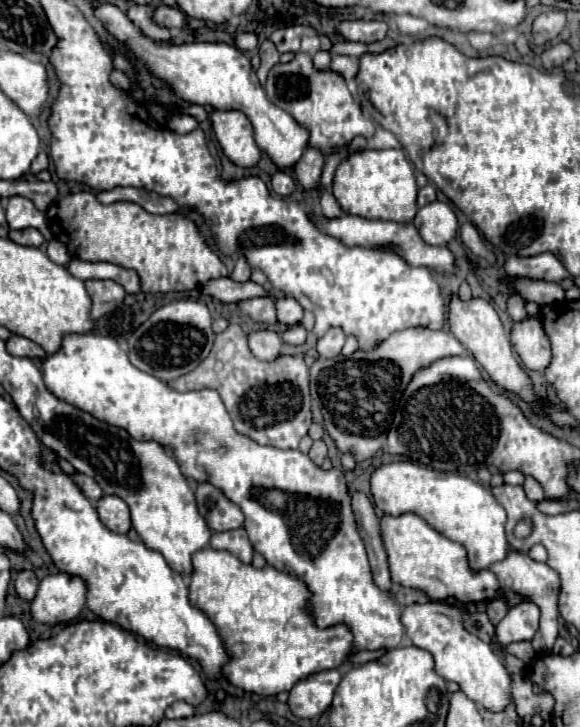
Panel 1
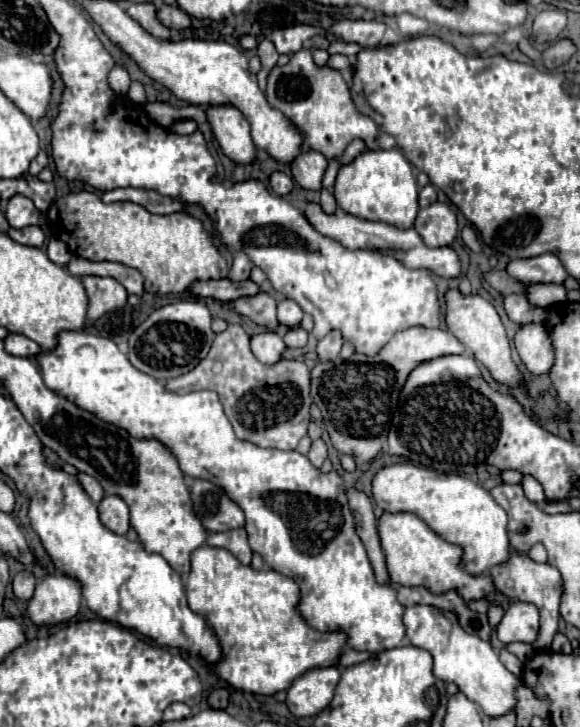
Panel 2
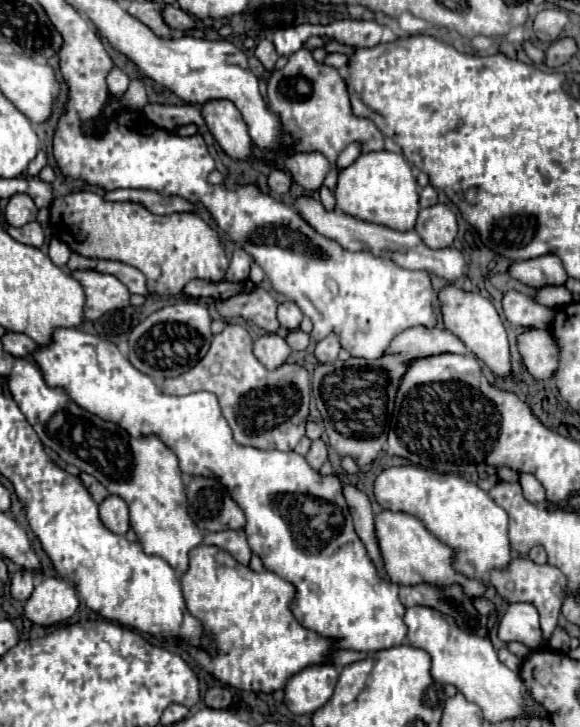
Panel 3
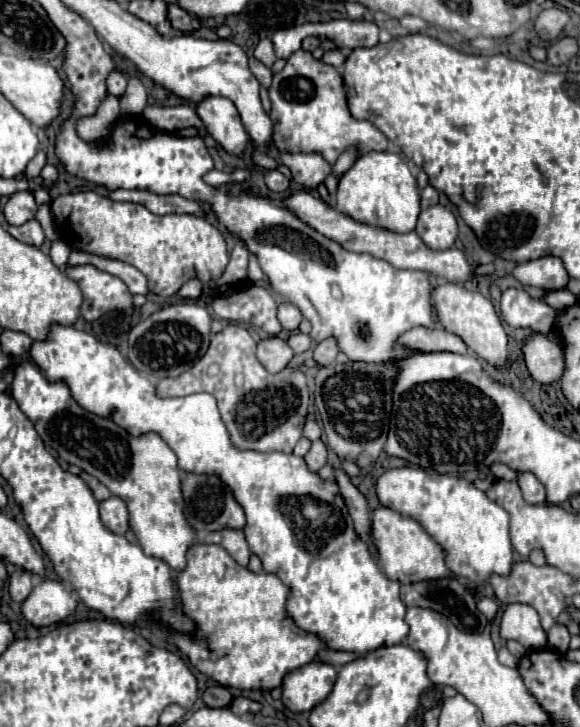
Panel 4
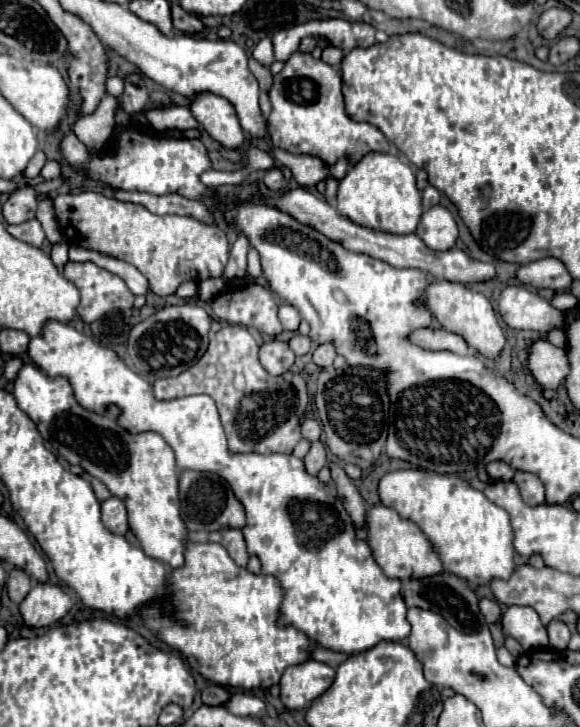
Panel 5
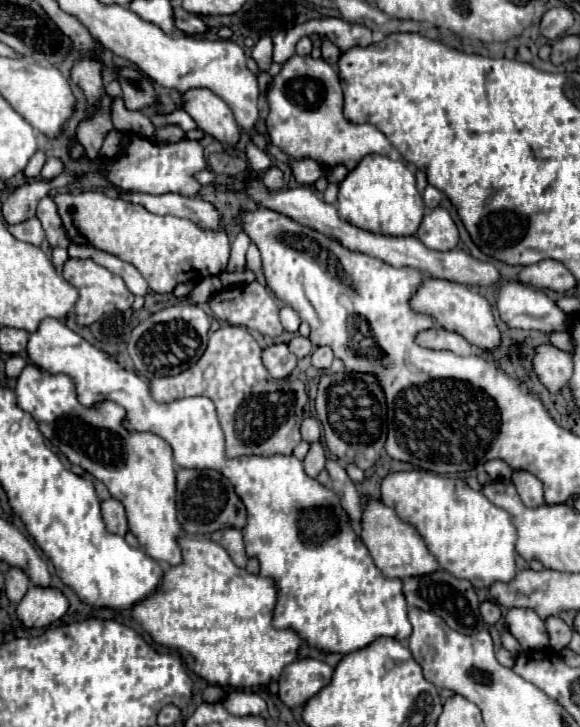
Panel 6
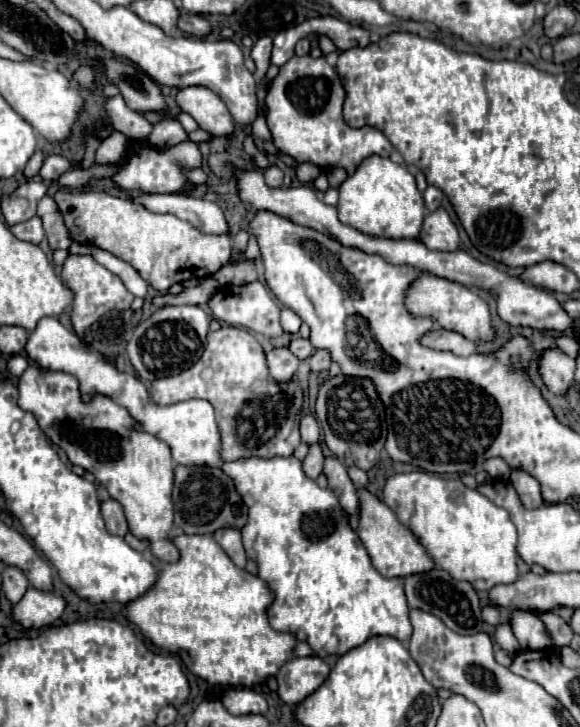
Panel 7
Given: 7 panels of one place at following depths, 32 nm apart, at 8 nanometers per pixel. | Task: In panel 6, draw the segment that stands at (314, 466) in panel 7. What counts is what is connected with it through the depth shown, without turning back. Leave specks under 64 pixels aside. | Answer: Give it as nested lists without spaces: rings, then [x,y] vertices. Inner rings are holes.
[[[321,448],[305,465],[304,470],[308,476],[316,478],[318,472],[326,466],[326,456],[324,456],[324,448]]]

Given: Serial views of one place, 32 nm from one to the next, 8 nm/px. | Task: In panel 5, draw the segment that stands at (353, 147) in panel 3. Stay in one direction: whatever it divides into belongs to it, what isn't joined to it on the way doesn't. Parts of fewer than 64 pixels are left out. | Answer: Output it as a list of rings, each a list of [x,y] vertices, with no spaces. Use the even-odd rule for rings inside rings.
[[[342,156],[342,158],[330,168],[330,176],[334,176],[336,180],[340,180],[340,178],[348,172],[348,168],[350,168],[350,158],[348,158],[348,156]]]

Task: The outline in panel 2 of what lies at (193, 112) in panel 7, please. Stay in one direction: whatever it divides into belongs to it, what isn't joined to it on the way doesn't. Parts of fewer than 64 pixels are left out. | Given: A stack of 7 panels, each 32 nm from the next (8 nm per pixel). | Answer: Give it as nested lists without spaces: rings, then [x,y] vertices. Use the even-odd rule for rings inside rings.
[[[230,104],[210,106],[206,114],[222,152],[236,164],[252,164],[258,150],[250,136],[250,124],[244,114]]]

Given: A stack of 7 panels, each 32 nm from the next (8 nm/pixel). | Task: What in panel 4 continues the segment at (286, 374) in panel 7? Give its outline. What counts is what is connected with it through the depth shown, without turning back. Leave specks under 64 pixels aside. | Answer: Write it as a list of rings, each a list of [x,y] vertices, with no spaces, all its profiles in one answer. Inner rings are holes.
[[[278,336],[260,340],[258,346],[256,346],[256,358],[272,374],[274,372],[280,372],[282,368],[286,368],[292,356],[294,356],[292,348],[286,344],[286,340],[282,340]]]

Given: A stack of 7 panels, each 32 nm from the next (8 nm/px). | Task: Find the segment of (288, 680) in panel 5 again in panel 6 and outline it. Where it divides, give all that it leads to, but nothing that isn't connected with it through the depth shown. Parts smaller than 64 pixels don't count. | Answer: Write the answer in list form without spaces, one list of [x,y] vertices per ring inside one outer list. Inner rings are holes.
[[[302,658],[282,670],[282,676],[278,680],[278,696],[288,708],[302,708],[312,696],[316,696],[322,688],[330,684],[332,674],[334,668],[330,668],[326,662]]]

